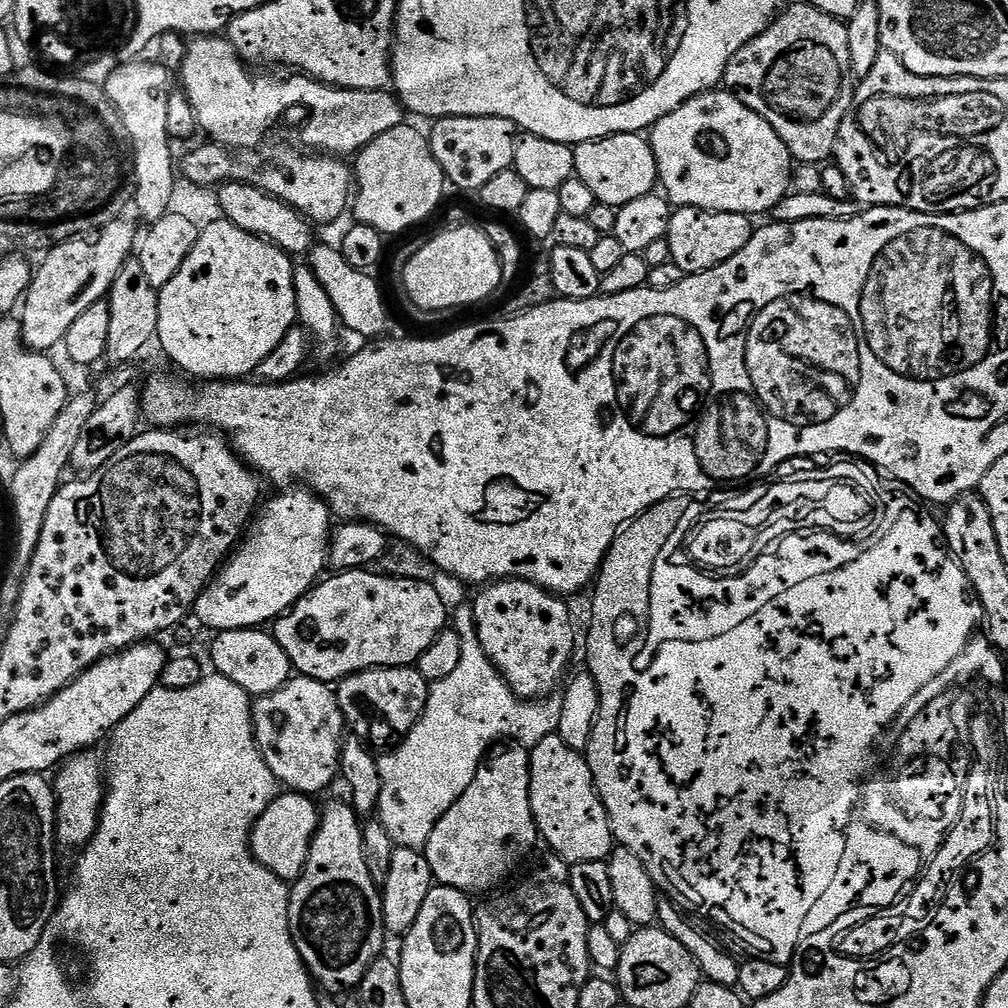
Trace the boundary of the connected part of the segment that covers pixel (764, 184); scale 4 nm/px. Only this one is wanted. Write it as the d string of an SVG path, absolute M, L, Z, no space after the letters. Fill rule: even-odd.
M727 90L691 96L686 103L678 106L678 110L666 114L652 125L650 143L656 159L656 175L662 188L664 184L663 191L673 205L705 208L711 212L737 212L756 218L759 212L771 213L772 207L789 195L794 161L788 148L763 118Z

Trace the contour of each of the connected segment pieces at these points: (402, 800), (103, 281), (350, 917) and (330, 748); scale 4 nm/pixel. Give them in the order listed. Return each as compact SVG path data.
M465 602L462 607L455 609L454 630L462 642L462 659L458 661L458 666L447 678L437 680L429 687L428 701L418 723L408 731L395 750L379 757L382 794L378 819L390 834L393 845L402 848L423 849L442 814L446 814L446 810L450 810L450 806L454 806L454 802L458 802L460 795L468 789L493 745L510 740L517 740L525 746L534 745L542 738L553 735L559 720L559 709L554 702L552 704L550 700L542 698L522 699L503 674L492 665L476 633L471 603Z
M121 218L103 224L88 233L55 244L47 251L25 293L20 312L23 340L29 349L53 351L55 345L63 343L79 315L109 293L117 274L131 259L138 240L138 232L136 236L133 224L127 220Z
M351 803L332 804L320 812L320 826L308 850L304 873L291 885L288 898L288 929L292 945L308 975L328 994L348 992L359 985L375 960L381 959L384 948L384 901L382 892L374 882L364 857L364 830L361 817Z
M293 675L274 694L259 697L253 703L252 725L266 766L285 789L317 794L338 780L346 721L329 685L309 676Z

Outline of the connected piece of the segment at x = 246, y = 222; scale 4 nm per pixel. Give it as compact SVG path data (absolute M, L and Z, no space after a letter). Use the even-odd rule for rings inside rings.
M232 182L221 187L218 192L223 219L227 223L238 226L247 232L252 232L255 236L275 244L276 247L289 254L297 254L296 252L304 254L313 247L313 225L305 217L301 216L295 208L291 208L290 205L284 204L278 198L264 192L255 183L236 183Z

